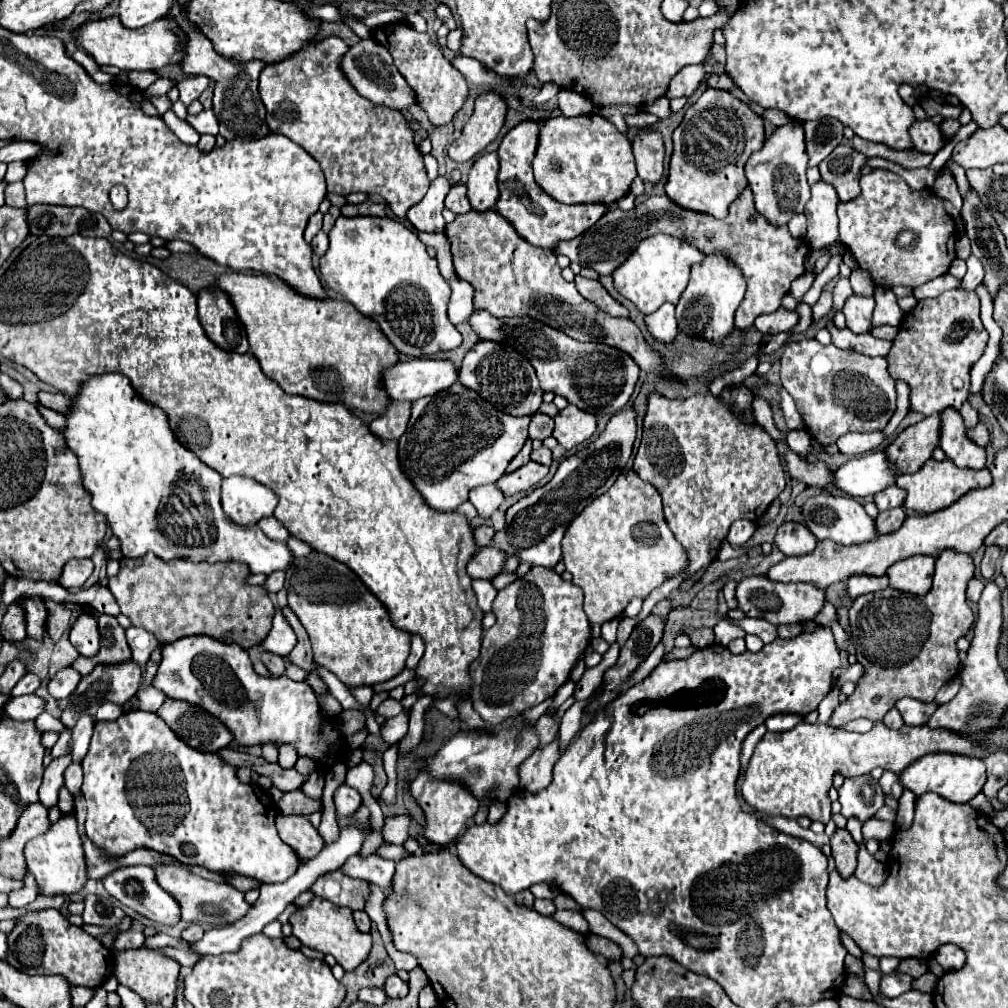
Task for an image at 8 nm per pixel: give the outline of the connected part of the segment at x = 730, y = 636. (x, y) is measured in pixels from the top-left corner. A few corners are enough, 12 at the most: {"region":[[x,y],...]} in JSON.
{"region":[[723,620],[713,628],[714,642],[727,647],[746,632]]}

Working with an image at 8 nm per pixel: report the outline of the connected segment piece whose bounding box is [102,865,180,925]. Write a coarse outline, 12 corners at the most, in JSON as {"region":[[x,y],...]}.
{"region":[[152,867],[116,869],[104,889],[146,919],[174,925],[180,907]]}

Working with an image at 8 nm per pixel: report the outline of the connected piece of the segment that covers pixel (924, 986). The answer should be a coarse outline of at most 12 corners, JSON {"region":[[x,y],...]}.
{"region":[[926,973],[912,981],[912,989],[932,993],[938,981],[936,975]]}

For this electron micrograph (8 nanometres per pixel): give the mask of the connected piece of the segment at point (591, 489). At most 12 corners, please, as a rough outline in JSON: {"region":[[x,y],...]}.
{"region":[[634,405],[506,511],[494,545],[554,569],[632,455]]}

